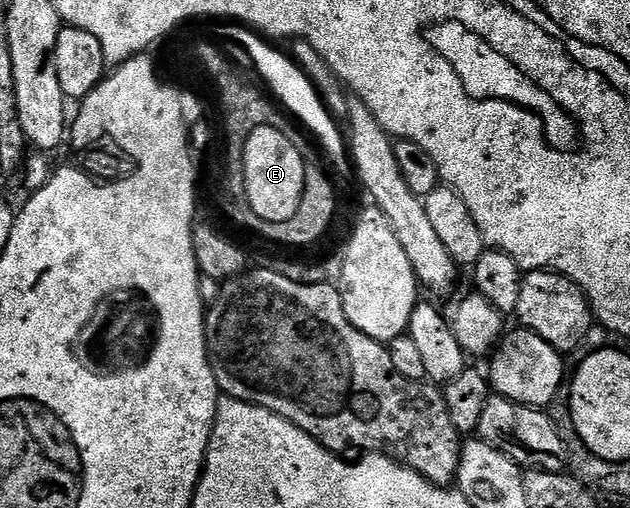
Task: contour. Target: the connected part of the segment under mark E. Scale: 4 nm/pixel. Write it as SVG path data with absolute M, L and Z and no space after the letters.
M262 126L256 127L251 130L250 136L246 138L246 143L243 146L243 161L244 161L244 174L247 181L247 195L252 210L255 211L256 217L260 217L264 222L270 223L287 223L292 217L296 217L296 209L300 209L300 201L302 200L302 194L306 192L306 168L308 166L307 160L304 158L304 152L299 147L298 143L293 143L280 129Z

